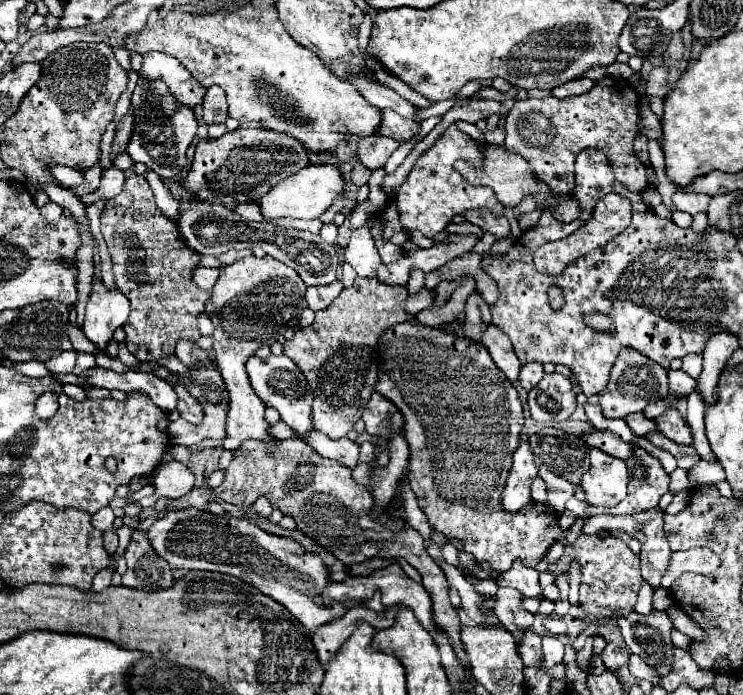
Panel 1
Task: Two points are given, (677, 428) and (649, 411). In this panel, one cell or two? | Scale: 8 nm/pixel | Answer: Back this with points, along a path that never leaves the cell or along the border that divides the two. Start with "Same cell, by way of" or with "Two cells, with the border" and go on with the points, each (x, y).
Two cells, with the border (655, 420), (659, 418), (659, 416), (661, 416), (663, 412), (666, 412), (671, 407)

